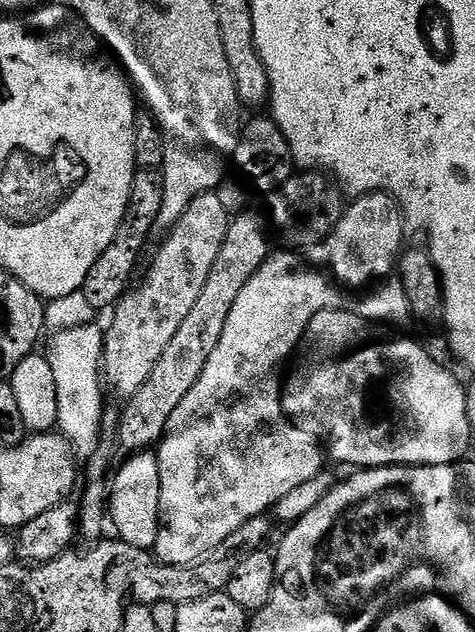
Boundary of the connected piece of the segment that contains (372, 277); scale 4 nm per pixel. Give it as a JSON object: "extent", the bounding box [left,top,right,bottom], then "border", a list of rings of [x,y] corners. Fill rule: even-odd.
{"extent":[152,192,411,566],"border":[[[381,192],[364,194],[360,198],[353,199],[343,209],[342,218],[336,224],[336,228],[319,246],[309,247],[304,256],[298,252],[275,254],[258,269],[256,276],[252,276],[252,280],[248,280],[248,284],[244,284],[244,292],[240,292],[240,296],[236,296],[236,304],[232,304],[232,312],[228,312],[228,320],[224,324],[224,333],[220,335],[220,344],[216,344],[212,356],[208,356],[208,364],[204,364],[204,372],[200,372],[200,380],[196,380],[196,384],[192,384],[188,396],[184,396],[184,400],[180,400],[180,405],[176,407],[176,412],[172,412],[172,416],[168,420],[168,428],[164,432],[162,441],[156,447],[158,467],[160,468],[160,520],[158,521],[156,544],[152,553],[158,561],[173,566],[190,566],[193,562],[202,561],[206,555],[212,552],[212,548],[216,548],[216,544],[228,540],[228,536],[232,536],[232,532],[236,532],[236,528],[240,528],[240,524],[248,524],[248,520],[273,511],[274,505],[280,500],[284,500],[284,496],[288,496],[288,492],[292,492],[299,484],[312,480],[312,476],[316,476],[323,470],[323,447],[315,438],[293,426],[282,410],[282,391],[284,389],[282,362],[288,361],[290,353],[293,350],[295,353],[299,349],[308,324],[322,310],[335,312],[347,310],[350,316],[365,318],[367,322],[375,324],[402,322],[405,318],[411,317],[408,296],[404,296],[404,288],[398,279],[398,256],[404,249],[402,230],[404,231],[402,209],[398,207],[398,201],[395,198]]]}

